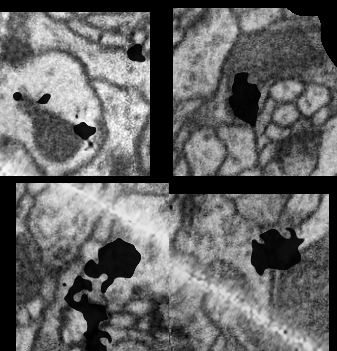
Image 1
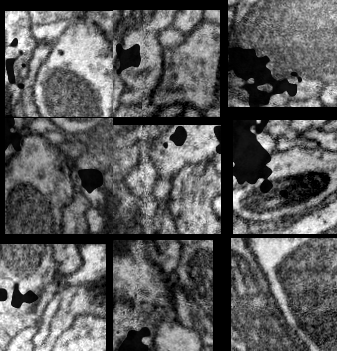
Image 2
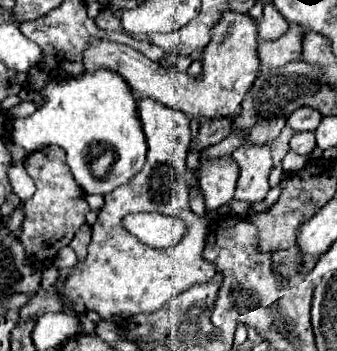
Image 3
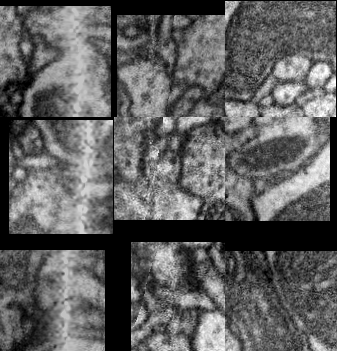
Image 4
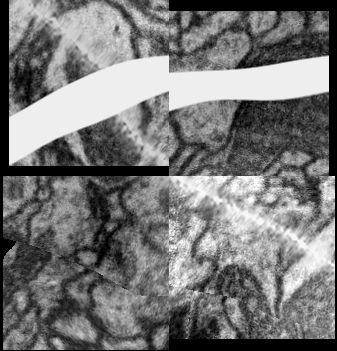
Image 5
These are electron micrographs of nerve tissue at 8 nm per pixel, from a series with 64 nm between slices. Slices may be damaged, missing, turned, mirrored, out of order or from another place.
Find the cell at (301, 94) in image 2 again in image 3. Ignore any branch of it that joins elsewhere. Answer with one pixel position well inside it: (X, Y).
(305, 120)

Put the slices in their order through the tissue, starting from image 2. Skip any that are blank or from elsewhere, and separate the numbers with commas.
2, 4, 5, 1, 3

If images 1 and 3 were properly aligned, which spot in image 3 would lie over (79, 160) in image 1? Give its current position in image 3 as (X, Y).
(119, 174)

